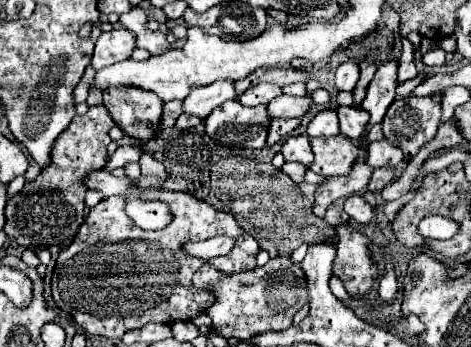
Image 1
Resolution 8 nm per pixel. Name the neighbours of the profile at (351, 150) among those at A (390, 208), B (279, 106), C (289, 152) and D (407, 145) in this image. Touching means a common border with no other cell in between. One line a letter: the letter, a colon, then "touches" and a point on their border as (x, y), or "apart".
A: apart
B: apart
C: touches (312, 152)
D: apart

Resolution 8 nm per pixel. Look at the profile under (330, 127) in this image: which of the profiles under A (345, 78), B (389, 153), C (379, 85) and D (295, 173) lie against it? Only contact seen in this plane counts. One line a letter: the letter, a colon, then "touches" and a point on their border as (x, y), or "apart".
A: apart
B: apart
C: apart
D: apart

